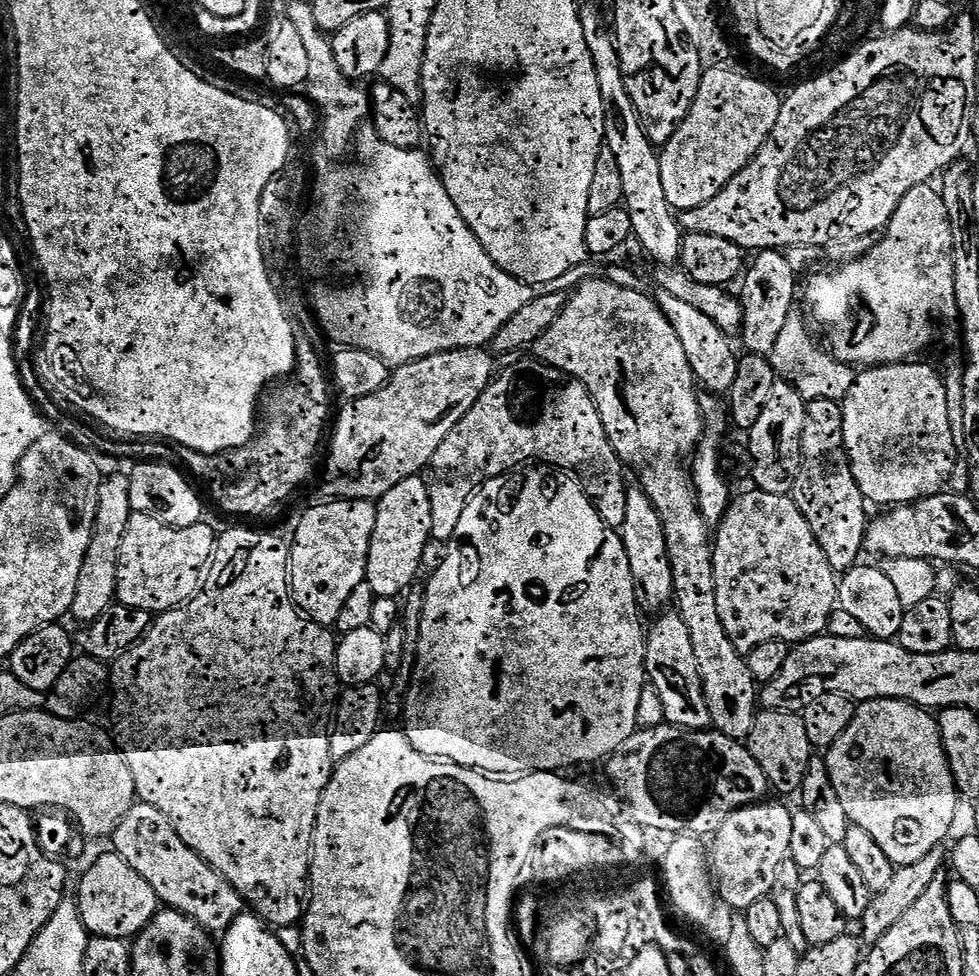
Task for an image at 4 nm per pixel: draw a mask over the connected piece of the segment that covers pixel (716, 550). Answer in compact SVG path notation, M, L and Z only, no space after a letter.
M751 490L741 500L733 499L728 507L728 512L721 521L719 528L714 532L714 543L712 544L712 578L714 590L716 591L716 613L722 622L722 626L730 642L736 647L737 652L747 654L752 652L762 642L774 642L785 640L790 646L799 645L801 642L811 640L813 636L819 636L826 629L828 616L838 604L838 576L832 571L830 562L822 550L822 546L816 541L816 535L812 533L812 527L806 522L802 510L796 505L791 495L779 496L768 494L759 490Z

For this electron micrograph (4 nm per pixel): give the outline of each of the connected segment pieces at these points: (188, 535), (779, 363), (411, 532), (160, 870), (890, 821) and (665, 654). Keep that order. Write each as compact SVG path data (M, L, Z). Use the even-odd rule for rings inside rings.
M133 512L118 554L116 600L127 608L146 610L150 614L169 612L187 604L201 591L206 569L216 554L217 539L217 529L212 529L208 522L175 528L158 522L150 514Z
M789 319L788 324L778 334L778 340L774 342L774 350L770 354L773 370L783 383L795 388L806 402L816 399L843 402L853 382L856 381L857 373L849 365L834 359L823 347L816 348L817 337L815 335L812 337L808 333L809 325L801 320Z
M423 475L411 476L387 494L376 504L376 525L368 551L368 575L366 583L372 587L376 597L399 597L416 580L424 551L432 535L432 492Z
M133 803L132 808L126 810L126 814L117 822L116 828L110 834L110 840L116 847L113 848L115 855L121 856L131 868L138 870L138 874L142 874L142 878L146 878L146 882L150 882L150 890L154 890L156 899L161 905L186 914L191 920L208 929L209 933L224 933L232 924L233 918L241 915L240 895L229 888L228 880L222 878L222 874L215 872L205 860L198 854L194 854L194 850L190 850L190 846L186 846L186 842L182 842L182 838L178 838L174 826L170 826L162 810L154 810L154 806L149 804Z
M865 700L857 707L850 726L827 749L826 759L842 810L846 810L853 825L870 834L893 865L918 862L930 850L943 845L948 831L953 831L958 793L940 741L940 725L929 709L909 704L907 700Z
M676 610L661 611L653 620L656 621L647 629L644 642L644 675L651 691L653 688L660 699L663 719L674 728L707 729L712 719L694 658L694 642L690 642L690 630L686 630L686 622Z

